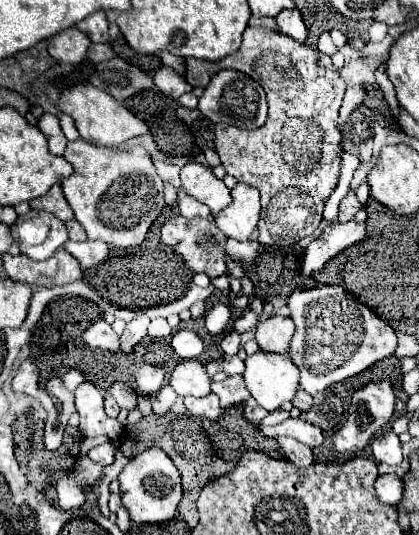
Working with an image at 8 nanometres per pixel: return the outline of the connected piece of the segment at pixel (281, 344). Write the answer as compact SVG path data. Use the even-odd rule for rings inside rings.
M271 316L257 324L255 340L261 350L265 352L277 352L285 354L289 352L289 342L295 334L295 324L291 318L283 316Z

